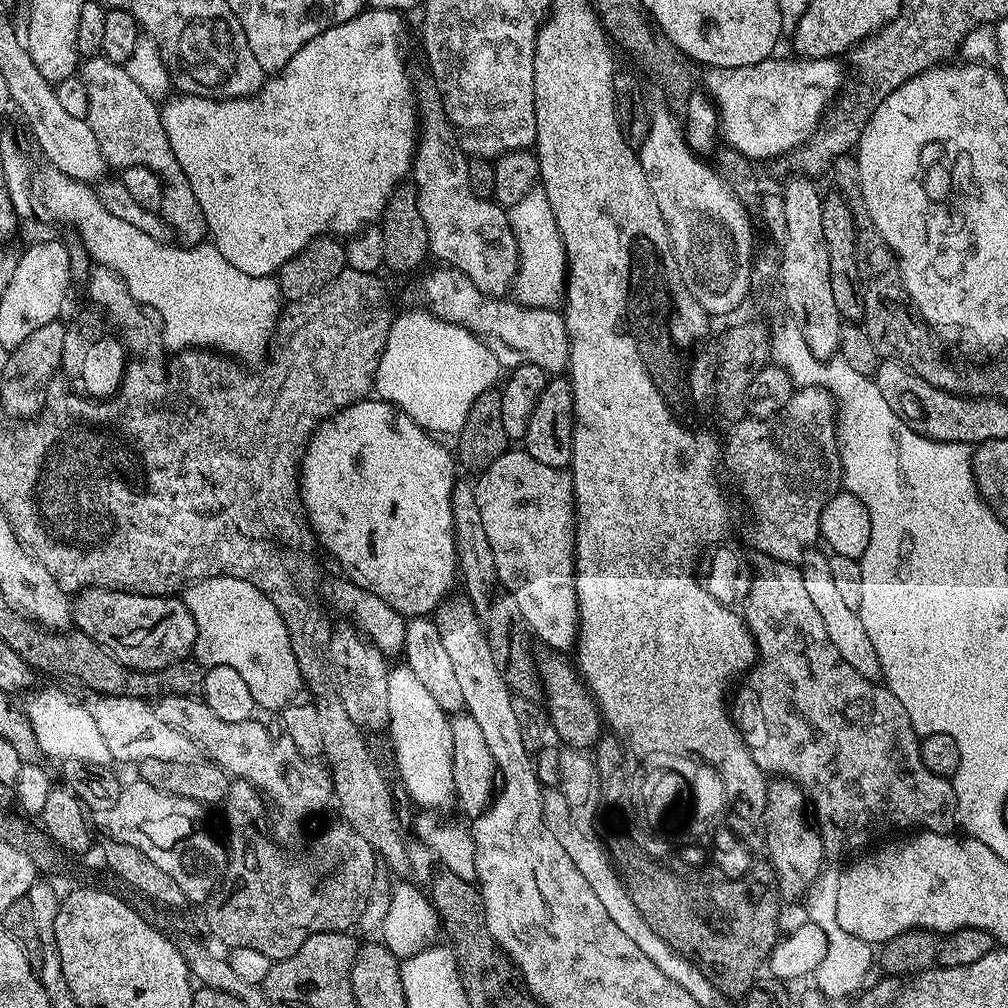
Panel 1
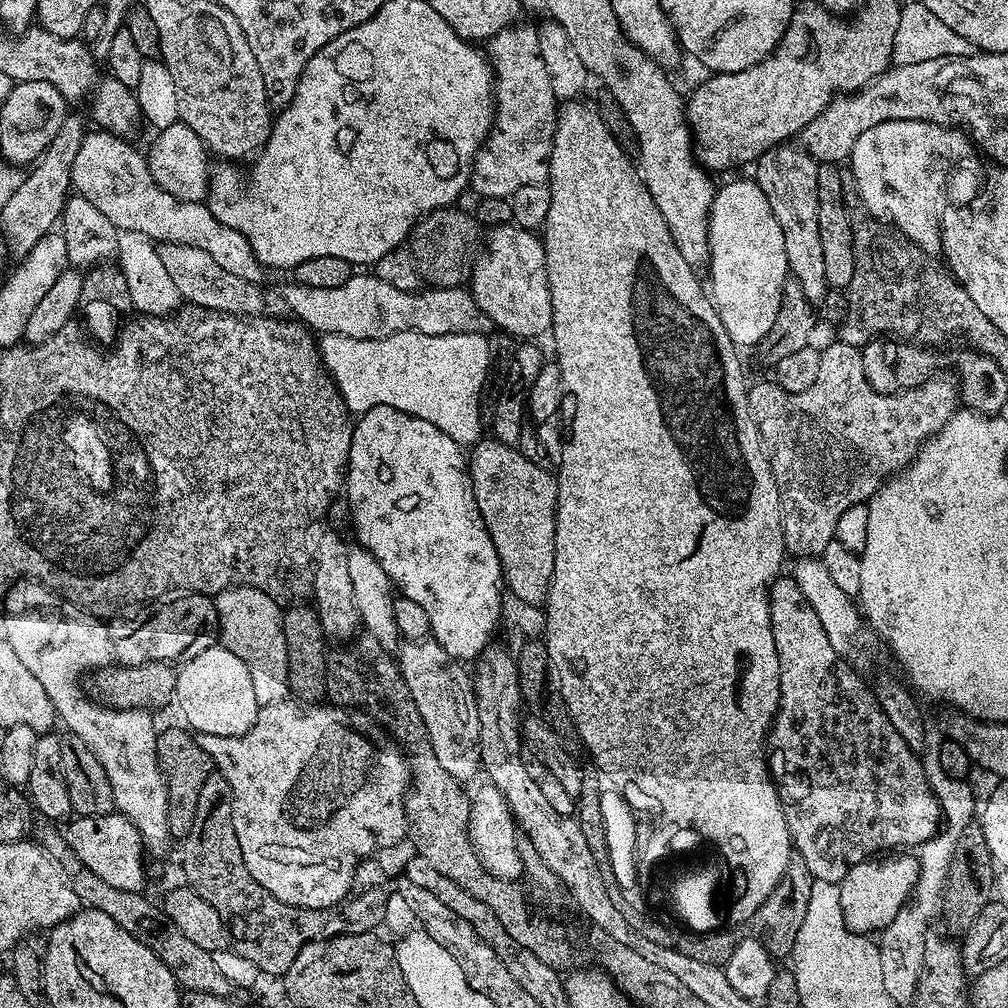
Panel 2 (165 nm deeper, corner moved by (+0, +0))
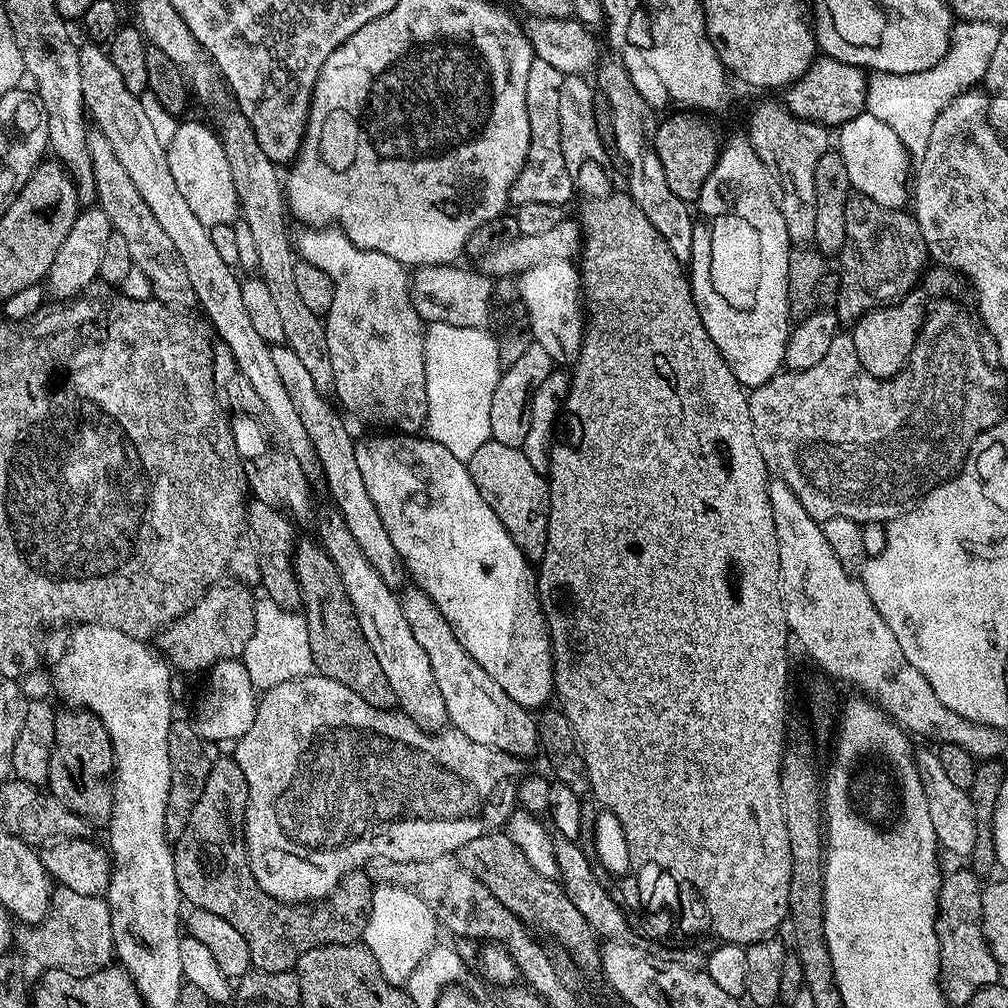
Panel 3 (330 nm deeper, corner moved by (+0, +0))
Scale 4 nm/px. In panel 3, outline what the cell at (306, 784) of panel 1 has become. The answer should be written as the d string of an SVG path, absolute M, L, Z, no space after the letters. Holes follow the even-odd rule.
M319 674L294 678L290 682L278 682L278 686L267 689L259 697L253 726L235 741L234 759L246 774L248 801L244 807L244 845L248 851L248 865L262 890L275 900L286 904L306 904L323 900L340 885L347 872L355 872L373 860L390 862L430 862L430 858L442 858L459 853L466 842L482 838L482 834L503 829L517 807L517 781L525 775L521 757L512 756L491 746L482 746L465 734L455 730L441 730L435 734L423 732L405 712L390 708L376 708L370 702L358 698L354 690Z

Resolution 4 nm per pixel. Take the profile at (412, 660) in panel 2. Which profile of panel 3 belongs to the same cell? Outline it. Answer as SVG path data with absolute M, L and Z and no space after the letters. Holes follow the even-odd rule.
M331 515L321 522L318 538L330 554L334 566L338 566L338 574L342 574L342 586L346 586L350 606L354 606L358 626L362 626L362 634L366 642L370 642L370 650L374 650L386 679L390 681L399 711L405 712L423 732L435 734L449 723L449 718L446 701L435 682L426 650L418 646L418 641L410 630L410 623L402 612L399 595L390 586L386 586L386 582L382 582L382 574L378 574L378 570L370 564L370 558L366 558L362 546L358 546L354 534L350 534L343 516Z

